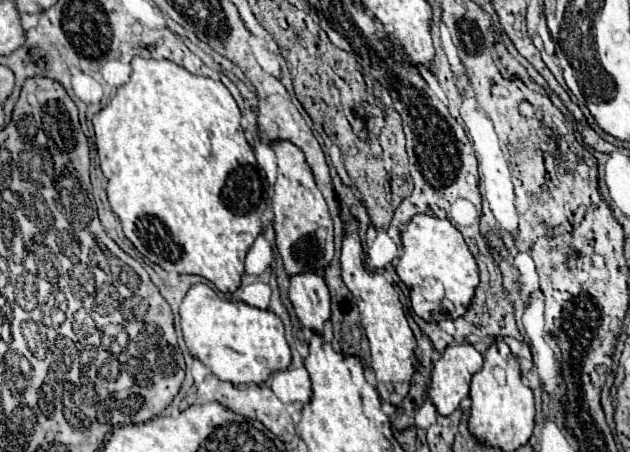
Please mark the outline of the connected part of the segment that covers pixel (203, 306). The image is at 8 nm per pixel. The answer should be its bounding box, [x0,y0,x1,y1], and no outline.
[180,283,290,385]

